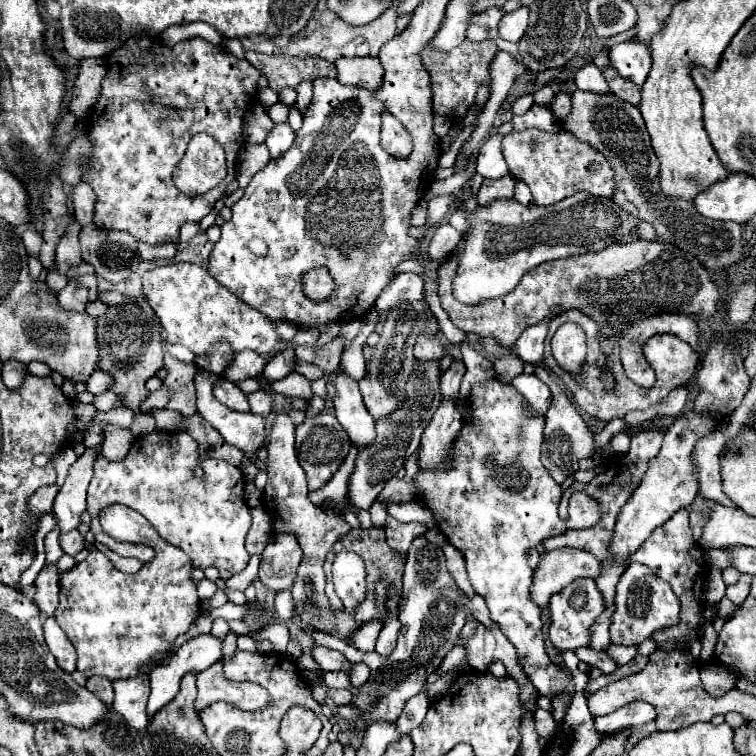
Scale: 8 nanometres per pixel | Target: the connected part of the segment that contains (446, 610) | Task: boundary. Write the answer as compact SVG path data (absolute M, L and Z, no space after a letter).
M416 537L410 545L406 565L404 565L404 577L402 577L402 601L400 601L400 635L398 635L398 645L388 657L380 657L376 653L364 653L348 643L333 637L324 632L314 629L312 625L302 623L298 613L294 610L292 621L301 630L306 632L316 644L340 651L346 655L348 661L362 661L368 663L370 667L370 677L362 685L362 689L356 693L354 705L364 709L366 715L364 719L354 721L354 731L364 733L364 725L372 721L372 717L388 717L388 721L396 721L398 715L402 713L404 703L418 695L424 685L428 675L440 665L444 655L456 645L458 633L464 627L464 617L466 613L476 613L476 619L490 627L494 621L490 619L486 601L480 599L478 595L474 599L466 599L454 581L450 579L444 563L444 555L436 543L428 543L424 537Z

